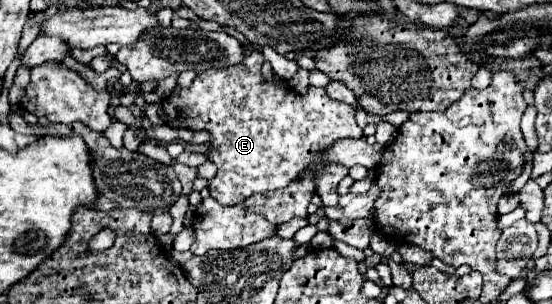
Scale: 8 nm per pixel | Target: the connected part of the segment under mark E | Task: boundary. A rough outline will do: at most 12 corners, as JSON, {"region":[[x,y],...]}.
{"region":[[260,51],[164,101],[172,129],[208,131],[210,195],[238,205],[316,169],[336,205],[360,139],[354,107],[266,81]]}

